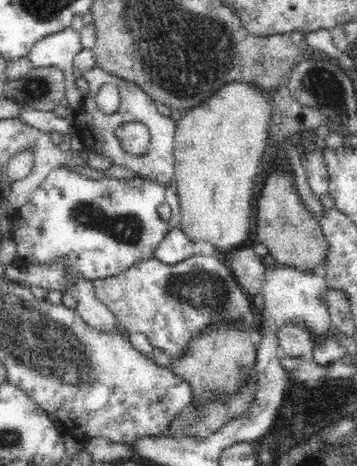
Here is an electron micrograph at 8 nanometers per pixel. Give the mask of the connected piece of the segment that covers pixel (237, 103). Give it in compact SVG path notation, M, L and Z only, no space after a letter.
M235 81L235 83L227 83L218 89L218 93L205 100L201 105L191 108L189 111L182 113L182 117L176 121L176 129L174 135L174 158L175 158L175 177L174 184L177 194L179 194L180 205L180 225L183 232L187 233L187 239L191 240L191 244L195 245L199 242L207 242L214 245L219 251L231 251L247 241L249 231L251 231L251 213L253 213L253 197L255 197L255 178L259 174L259 159L263 152L267 151L268 145L268 122L271 121L271 95L267 92L259 91L259 88L253 85L247 85Z

